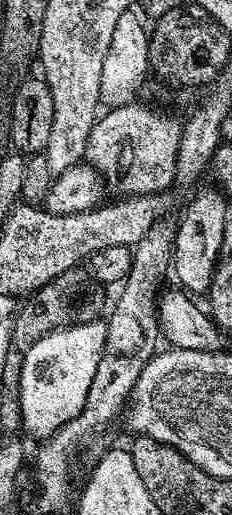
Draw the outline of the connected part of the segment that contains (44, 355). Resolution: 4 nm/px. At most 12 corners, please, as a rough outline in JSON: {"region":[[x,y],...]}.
{"region":[[107,323],[72,324],[22,356],[26,433],[47,438],[86,406]]}

